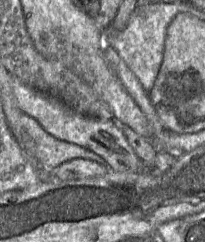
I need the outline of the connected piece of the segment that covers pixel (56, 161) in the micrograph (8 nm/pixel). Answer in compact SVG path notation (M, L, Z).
M21 113L20 123L33 141L32 156L50 170L72 159L88 159L106 166L107 161L77 144L60 140L43 129L33 117Z

